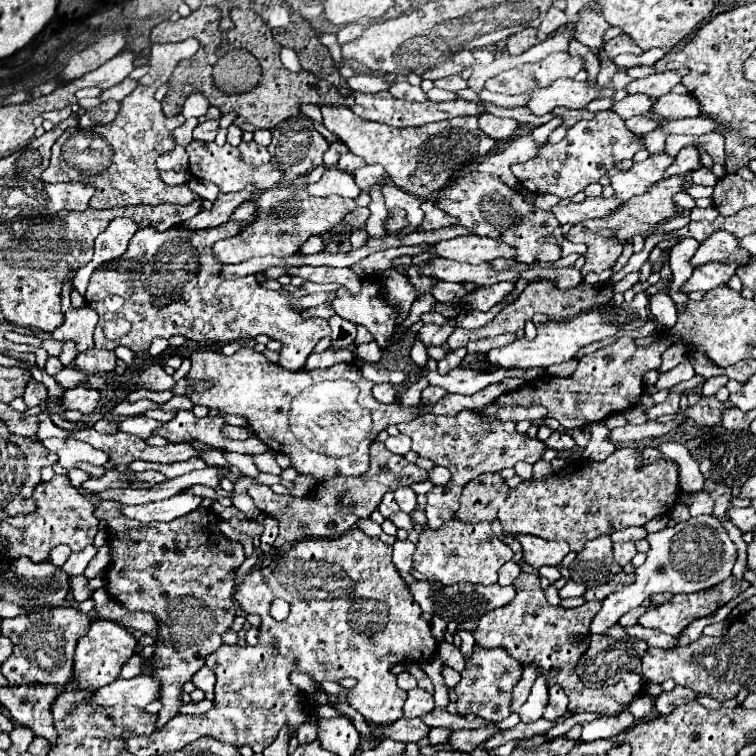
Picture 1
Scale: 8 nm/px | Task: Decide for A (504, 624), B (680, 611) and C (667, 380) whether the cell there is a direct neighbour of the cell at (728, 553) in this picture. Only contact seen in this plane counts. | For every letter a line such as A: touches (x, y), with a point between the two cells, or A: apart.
A: touches (593, 617)
B: touches (705, 589)
C: apart

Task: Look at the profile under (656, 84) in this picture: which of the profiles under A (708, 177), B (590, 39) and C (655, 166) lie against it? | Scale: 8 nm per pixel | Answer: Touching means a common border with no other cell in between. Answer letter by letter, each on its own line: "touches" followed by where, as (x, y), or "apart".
A: apart
B: apart
C: apart

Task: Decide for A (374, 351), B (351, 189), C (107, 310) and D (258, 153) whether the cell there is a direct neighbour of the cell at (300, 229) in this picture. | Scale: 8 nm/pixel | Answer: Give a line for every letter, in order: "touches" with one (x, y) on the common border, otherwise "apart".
A: apart
B: touches (328, 196)
C: touches (220, 240)
D: apart

